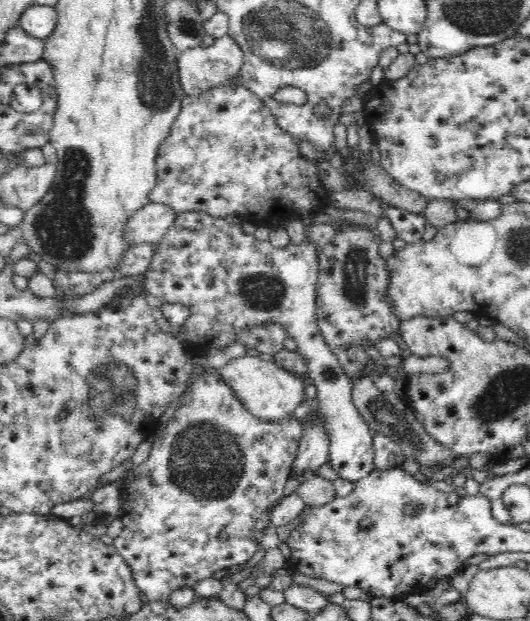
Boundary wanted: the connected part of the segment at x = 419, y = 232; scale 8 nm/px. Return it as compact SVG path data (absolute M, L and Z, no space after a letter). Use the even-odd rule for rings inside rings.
M387 205L385 207L385 216L397 229L400 239L408 244L422 240L427 223L423 213L402 209L401 206Z

